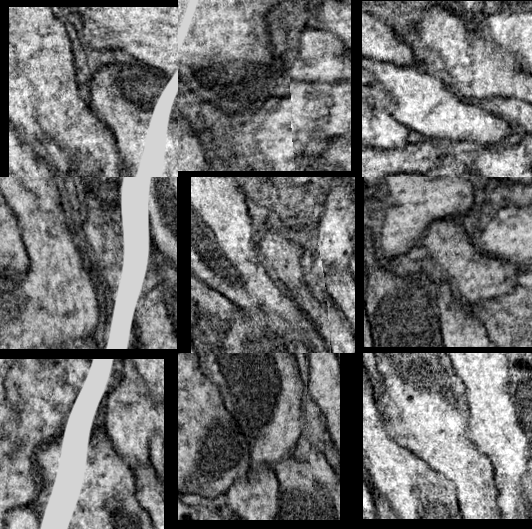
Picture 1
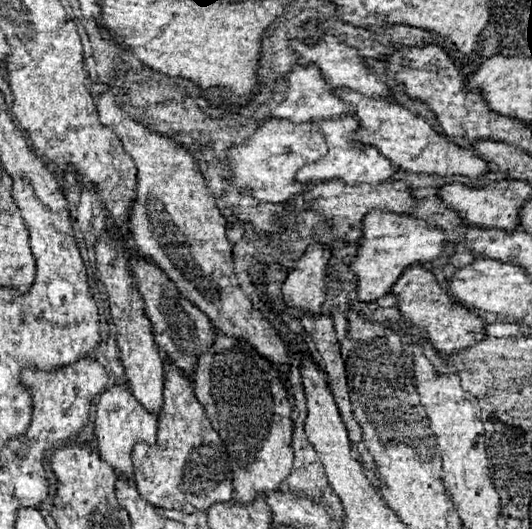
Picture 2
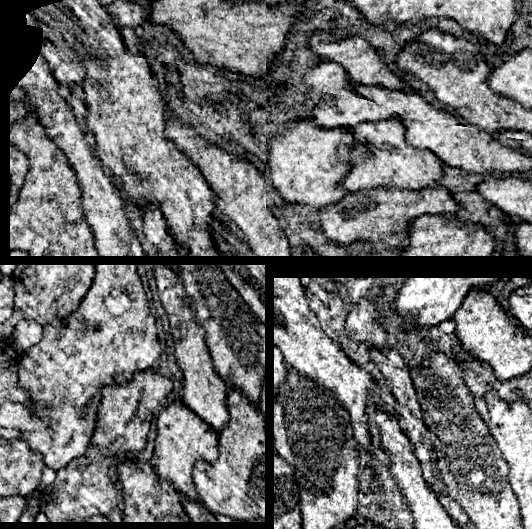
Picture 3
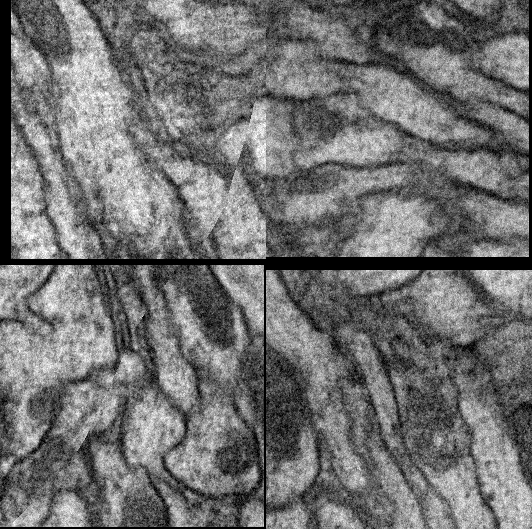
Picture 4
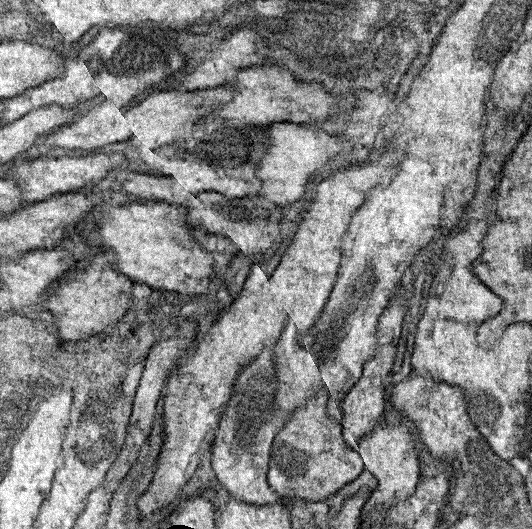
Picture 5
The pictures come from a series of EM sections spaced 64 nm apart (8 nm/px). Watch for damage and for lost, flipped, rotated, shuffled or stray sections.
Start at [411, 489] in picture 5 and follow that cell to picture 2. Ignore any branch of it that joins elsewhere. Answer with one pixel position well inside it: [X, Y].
[121, 423]

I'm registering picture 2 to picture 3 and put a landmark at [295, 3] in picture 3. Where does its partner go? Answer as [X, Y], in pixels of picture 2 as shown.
[261, 4]

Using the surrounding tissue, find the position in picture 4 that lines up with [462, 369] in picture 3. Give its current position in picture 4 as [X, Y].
[424, 334]

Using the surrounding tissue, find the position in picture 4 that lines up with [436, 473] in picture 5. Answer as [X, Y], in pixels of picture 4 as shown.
[105, 450]

